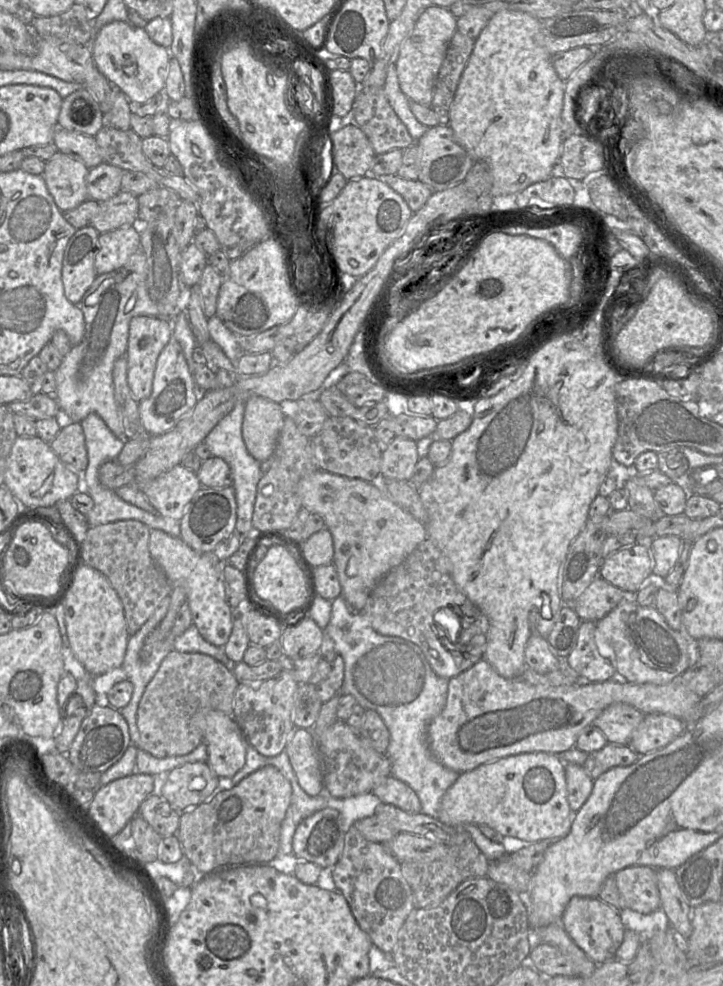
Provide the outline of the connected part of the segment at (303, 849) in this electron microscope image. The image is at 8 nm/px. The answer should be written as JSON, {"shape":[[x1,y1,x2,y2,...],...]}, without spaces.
{"shape":[[328,806,298,824,293,836,293,854,301,861,333,868,343,851,345,835,341,813]]}

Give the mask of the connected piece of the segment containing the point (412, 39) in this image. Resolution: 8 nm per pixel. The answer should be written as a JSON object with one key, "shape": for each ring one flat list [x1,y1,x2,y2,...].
{"shape":[[430,6,420,15,413,31,402,42,395,63,400,89,409,100,431,106,436,79,456,30,457,18,449,8]]}

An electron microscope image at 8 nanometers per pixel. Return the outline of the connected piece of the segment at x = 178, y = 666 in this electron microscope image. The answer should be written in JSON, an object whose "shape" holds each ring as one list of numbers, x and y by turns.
{"shape":[[171,650,146,686,139,702,137,727,140,739,137,742,137,748,157,758,190,753,204,740,205,719,209,711,218,710,228,716,233,715,234,694,238,685,239,682,230,665,225,665,207,654]]}

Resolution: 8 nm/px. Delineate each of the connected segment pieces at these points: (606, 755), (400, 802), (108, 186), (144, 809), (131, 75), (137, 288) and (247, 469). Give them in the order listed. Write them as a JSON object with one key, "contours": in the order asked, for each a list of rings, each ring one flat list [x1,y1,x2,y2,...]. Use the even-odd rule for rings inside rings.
{"contours":[[[607,743,603,748,588,755,583,768,593,779,617,766,629,766,636,762,638,754,630,745]],[[393,776,387,777,377,785,372,793,384,804,391,804,411,814,421,812,421,803,415,791]],[[105,162,89,169,86,178,89,199,103,202,118,194,124,171]],[[161,794,149,795,140,805,138,814,163,838,176,835,180,812,173,809]],[[110,22,97,33,91,43,91,53,98,71,134,105,142,105,165,87,171,53,168,48,155,43,144,28,130,22]],[[140,249,121,268,97,275,83,296,79,306,85,320,84,337,63,357,54,372,54,397,64,418,80,423,90,413,96,413,115,436,124,438,122,415,114,396,112,372,115,361,126,354,130,320,135,316,160,316,158,307,148,294,146,279,147,261]],[[238,402,233,410,227,414,207,435,204,443,209,448,212,456,220,457,227,462,232,472,232,487,236,497,236,527,235,532,242,536,251,535,254,532,252,517,256,500,257,485,263,476,260,470,261,462,257,461,247,450,243,440,242,425,245,413,245,402]]]}

